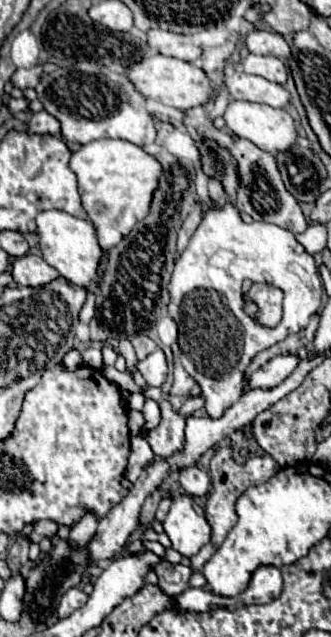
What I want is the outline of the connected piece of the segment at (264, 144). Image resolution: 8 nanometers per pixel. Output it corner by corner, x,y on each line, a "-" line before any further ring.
234,101
228,105
226,113
224,113
224,121
228,125
230,131
234,131
238,137
244,137
252,143
256,143
262,151
266,153
280,153
280,151
288,151
294,143
296,143
296,127
294,127
294,119
290,117
288,111
284,109
274,109
270,105
262,105
262,103
250,103
250,101

